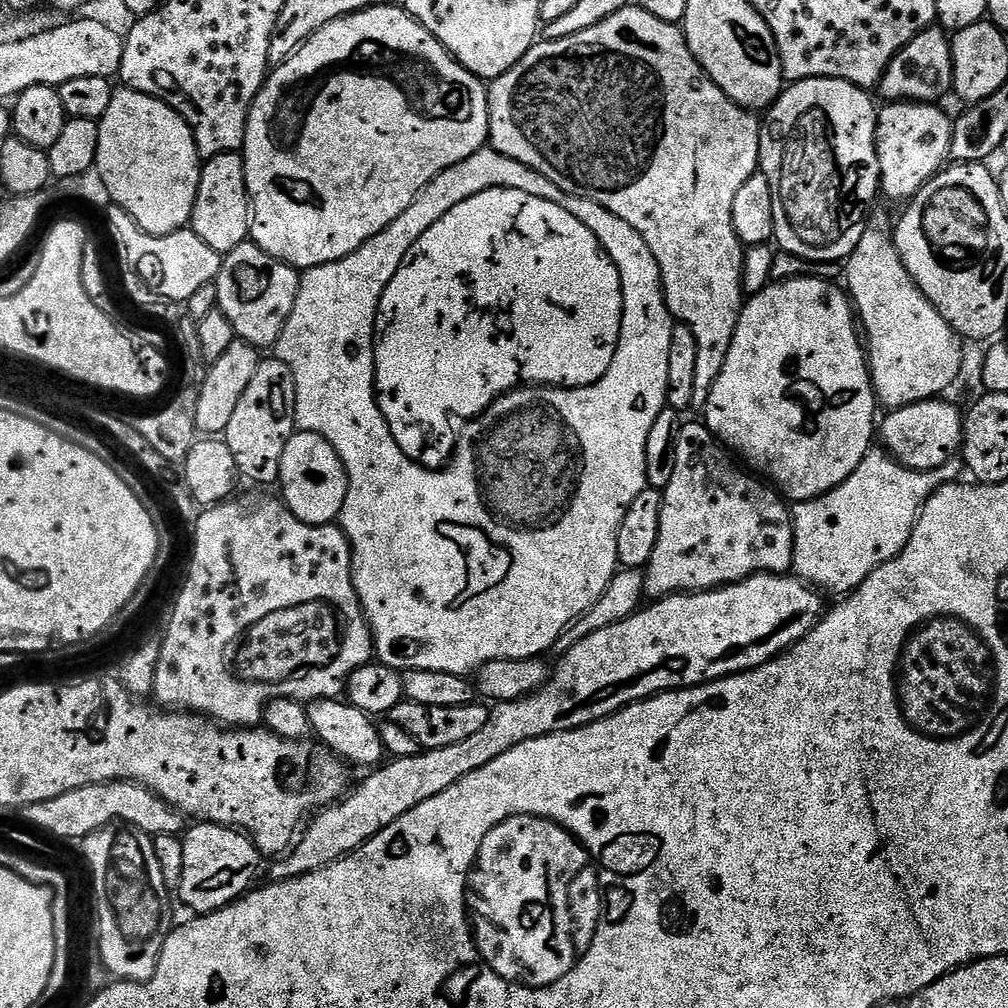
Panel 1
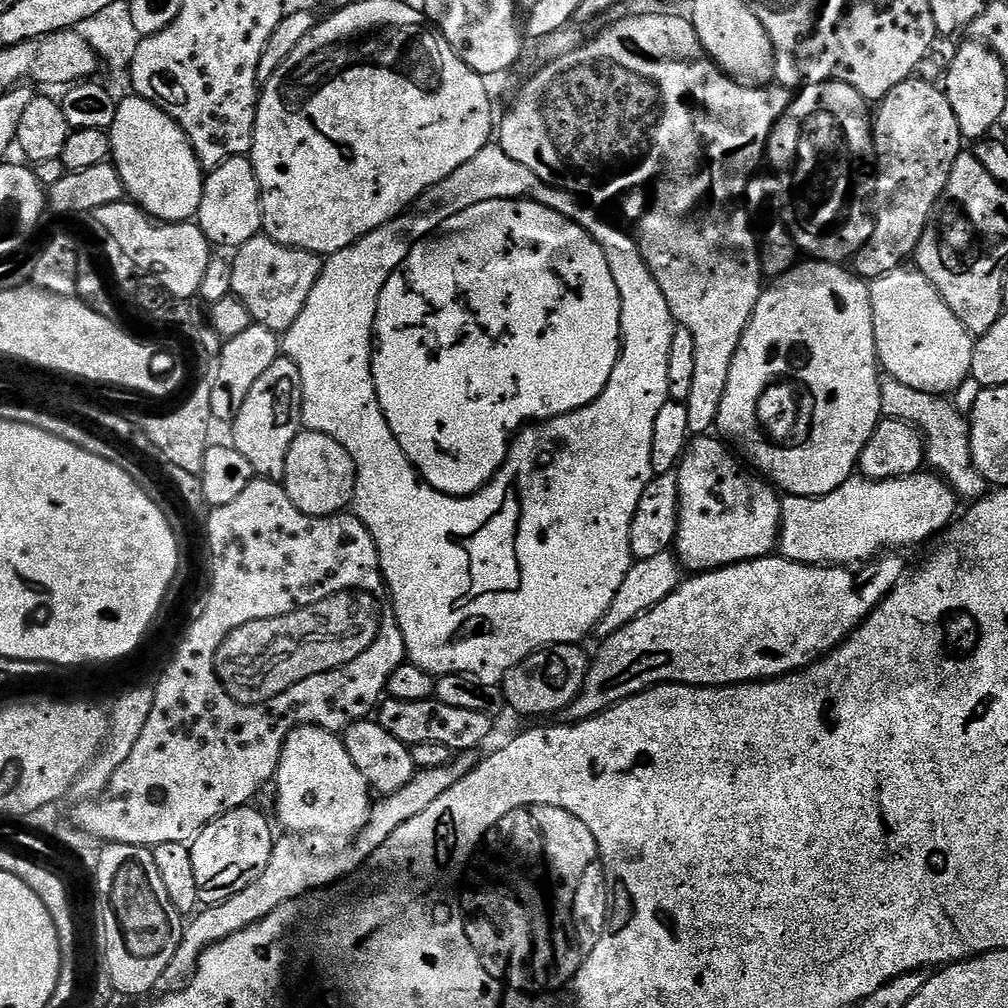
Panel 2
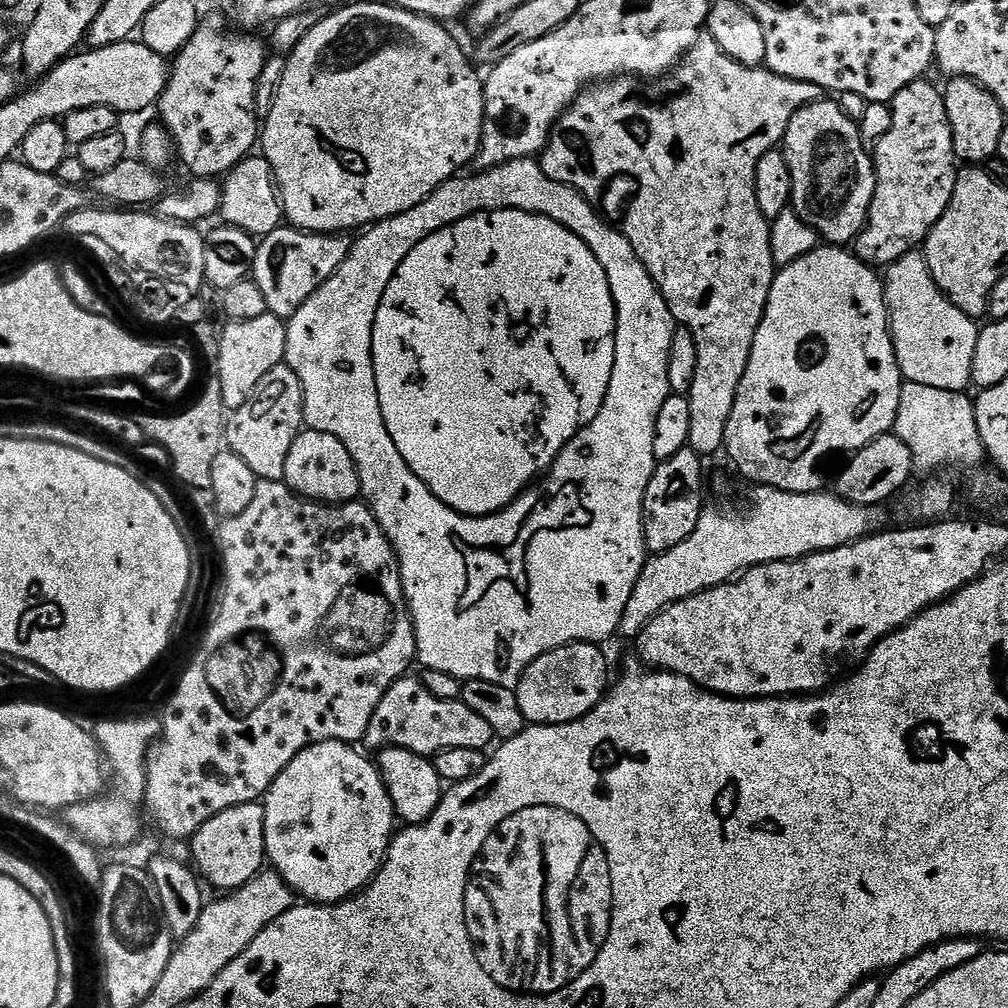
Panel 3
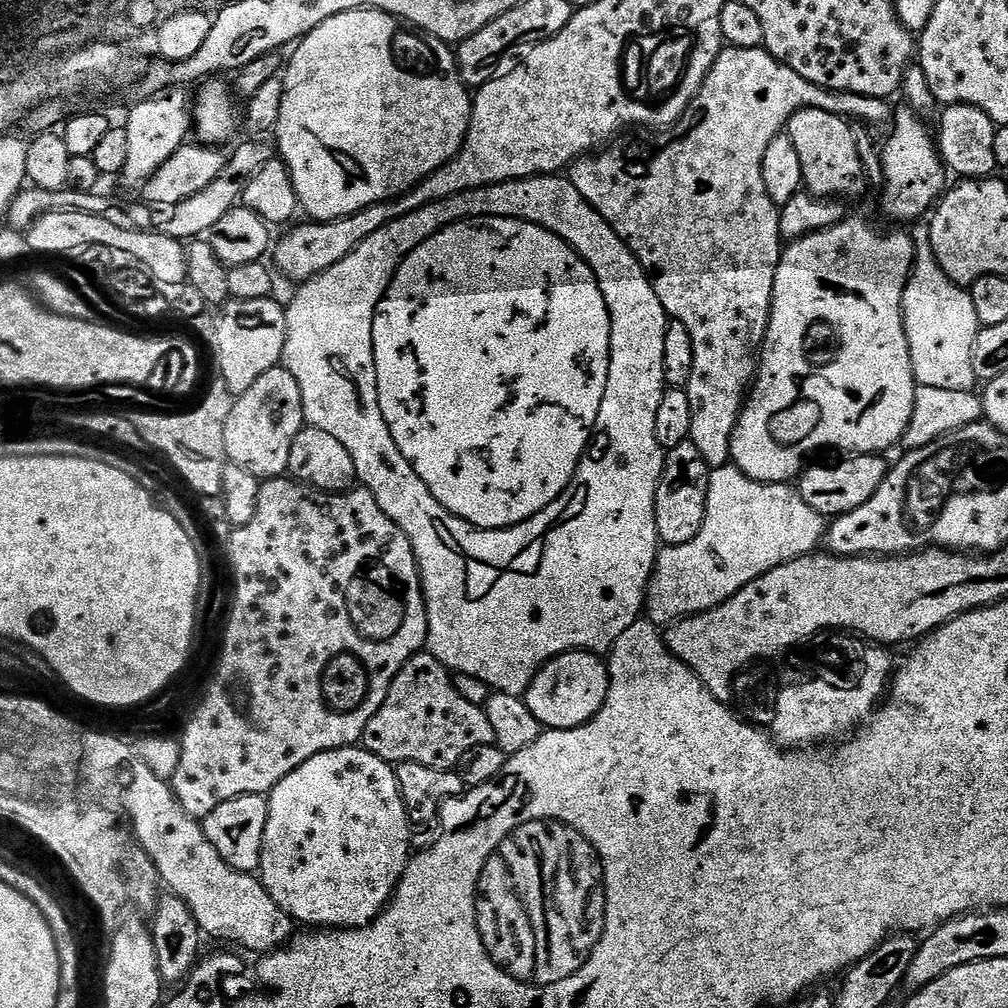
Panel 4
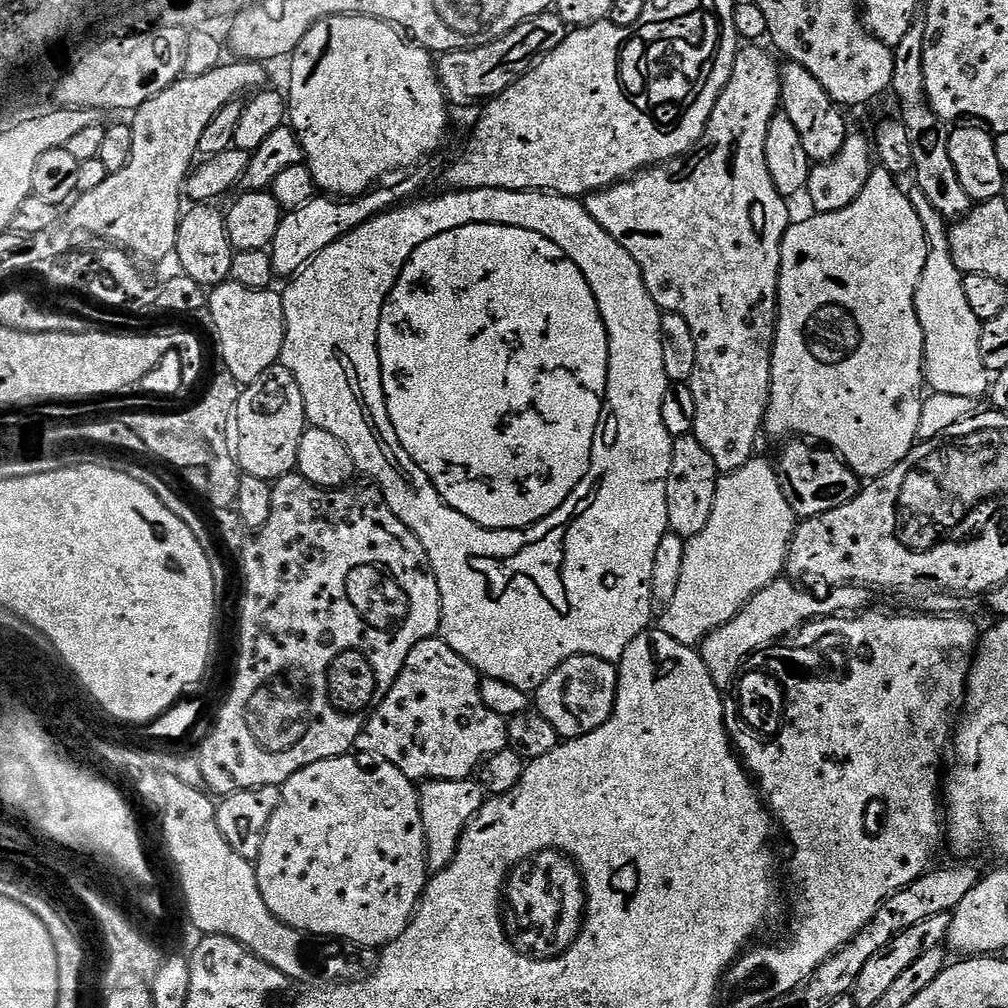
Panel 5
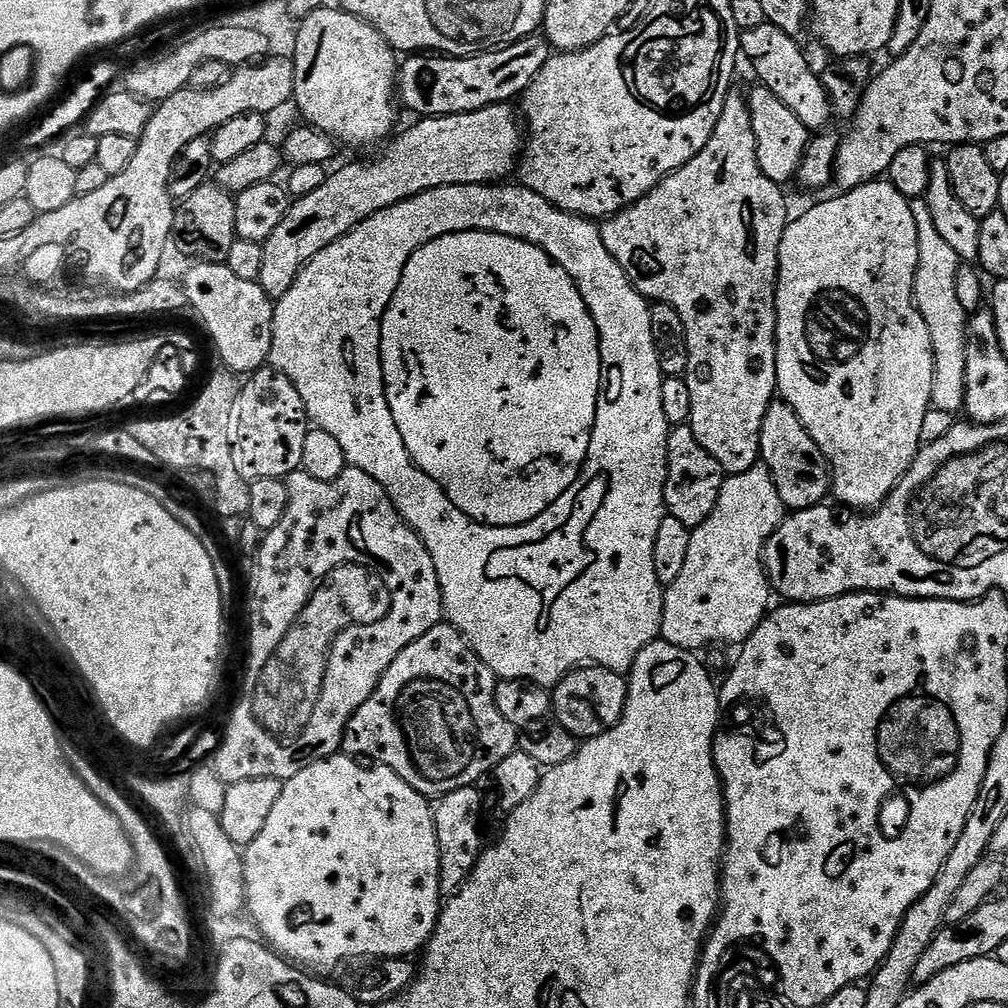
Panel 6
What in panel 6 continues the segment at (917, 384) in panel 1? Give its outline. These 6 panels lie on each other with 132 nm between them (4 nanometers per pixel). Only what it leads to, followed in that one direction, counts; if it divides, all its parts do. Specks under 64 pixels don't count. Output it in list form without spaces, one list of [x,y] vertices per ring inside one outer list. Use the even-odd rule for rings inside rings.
[[[922,198],[911,201],[914,222],[918,226],[918,270],[914,278],[916,305],[930,330],[930,342],[934,354],[934,390],[932,408],[953,414],[965,411],[966,398],[966,344],[970,314],[962,310],[958,302],[958,270],[962,261],[958,254],[938,234],[934,218],[930,218],[930,206]]]

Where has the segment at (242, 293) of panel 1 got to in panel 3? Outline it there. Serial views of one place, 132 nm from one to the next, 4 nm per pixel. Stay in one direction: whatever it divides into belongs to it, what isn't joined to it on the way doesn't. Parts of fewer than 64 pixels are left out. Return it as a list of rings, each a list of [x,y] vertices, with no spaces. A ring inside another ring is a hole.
[[[281,226],[257,243],[250,278],[258,286],[262,298],[266,298],[269,312],[287,322],[304,305],[306,298],[342,266],[353,243],[353,237],[348,234],[317,234]]]

